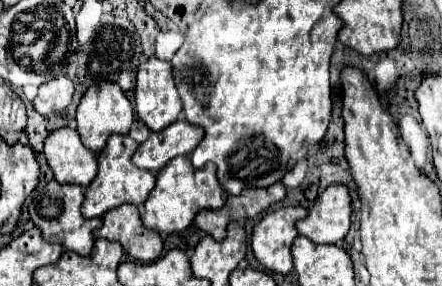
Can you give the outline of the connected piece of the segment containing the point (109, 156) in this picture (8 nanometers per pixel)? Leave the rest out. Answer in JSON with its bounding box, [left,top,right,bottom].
[83,135,155,217]

